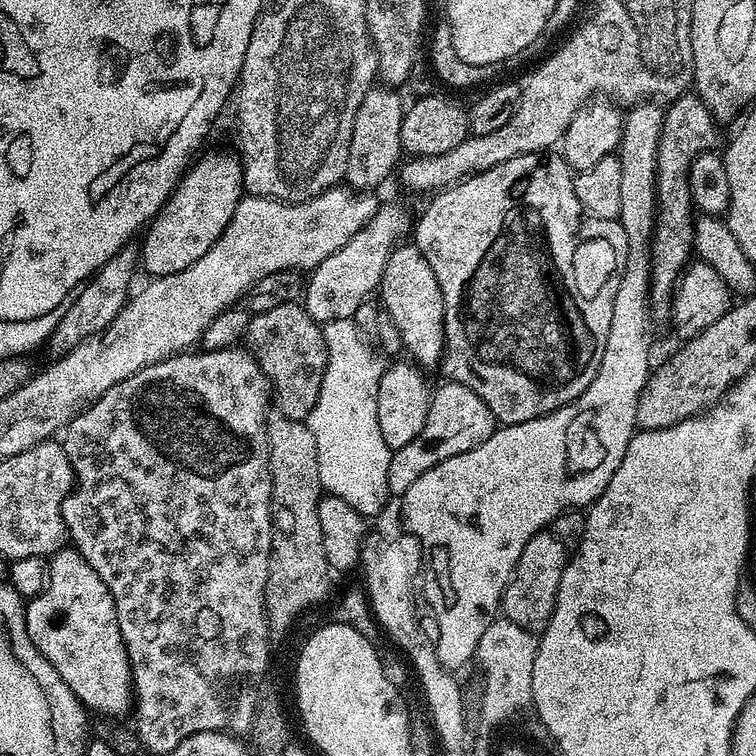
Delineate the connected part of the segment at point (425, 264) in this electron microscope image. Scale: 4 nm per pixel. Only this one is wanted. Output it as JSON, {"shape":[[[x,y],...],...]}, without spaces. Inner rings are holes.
{"shape":[[[397,247],[388,258],[388,265],[384,267],[382,293],[384,304],[392,315],[391,323],[400,338],[406,352],[416,362],[425,360],[428,364],[436,364],[445,355],[444,318],[442,290],[438,286],[438,278],[434,274],[432,264],[427,255],[416,248]]]}

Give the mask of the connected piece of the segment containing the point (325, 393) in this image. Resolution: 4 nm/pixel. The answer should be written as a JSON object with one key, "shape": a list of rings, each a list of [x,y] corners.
{"shape":[[[351,319],[329,320],[323,325],[324,340],[328,344],[328,368],[324,371],[318,402],[307,416],[306,423],[314,434],[321,489],[354,506],[354,510],[358,510],[361,516],[371,518],[375,512],[382,511],[384,503],[390,499],[388,467],[392,461],[393,450],[388,448],[383,440],[382,430],[379,428],[379,414],[376,412],[379,382],[386,368],[385,365],[380,365],[381,357],[374,350],[372,353],[371,348],[360,337],[359,330],[352,323]]]}

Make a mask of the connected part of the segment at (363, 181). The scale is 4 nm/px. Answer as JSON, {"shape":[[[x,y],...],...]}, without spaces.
{"shape":[[[388,86],[369,87],[358,106],[358,114],[354,118],[354,130],[350,138],[350,154],[348,165],[344,171],[347,183],[361,184],[361,189],[376,188],[388,175],[397,171],[402,160],[400,130],[405,114],[405,105],[400,105],[399,91]]]}

